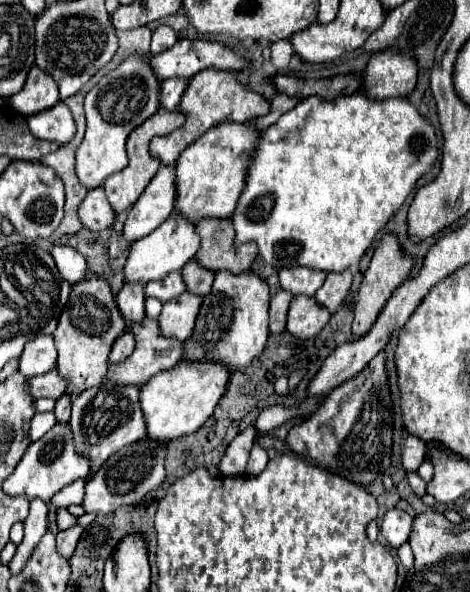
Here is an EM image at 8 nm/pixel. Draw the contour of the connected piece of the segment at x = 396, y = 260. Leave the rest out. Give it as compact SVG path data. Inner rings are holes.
M385 235L381 245L375 249L375 255L369 263L369 269L365 271L365 279L359 287L359 293L357 293L357 301L355 301L355 319L353 319L353 337L359 339L363 337L375 323L377 315L381 313L381 309L385 307L387 299L393 295L393 291L403 285L411 273L411 267L413 267L413 261L411 257L403 255L403 251L399 249L399 241L395 239L395 235Z

